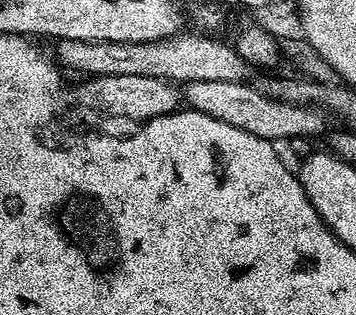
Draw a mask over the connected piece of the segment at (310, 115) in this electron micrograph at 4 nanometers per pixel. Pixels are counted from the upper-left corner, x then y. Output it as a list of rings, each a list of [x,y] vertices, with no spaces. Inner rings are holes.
[[[249,81],[186,83],[183,87],[183,99],[194,111],[207,113],[207,117],[215,117],[217,121],[227,121],[227,125],[235,125],[235,129],[247,129],[247,133],[255,133],[255,137],[263,137],[270,141],[297,139],[300,135],[323,134],[322,136],[324,136],[330,130],[329,119],[331,120],[331,115],[324,107],[304,107],[272,99],[264,95],[260,86],[253,84],[252,87]]]

